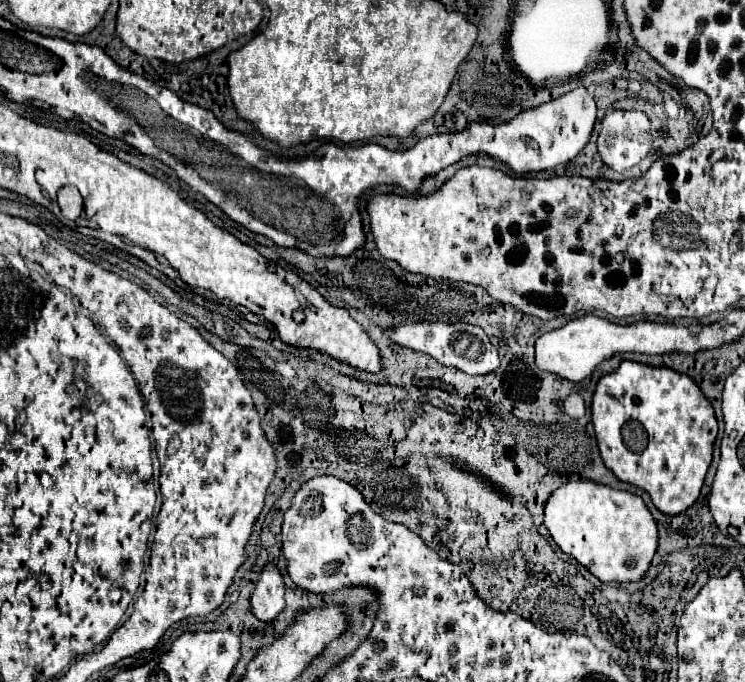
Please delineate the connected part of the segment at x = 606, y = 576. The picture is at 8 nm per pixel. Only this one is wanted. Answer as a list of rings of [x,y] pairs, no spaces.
[[[568,482],[546,502],[544,524],[562,552],[576,558],[600,582],[640,580],[658,548],[658,530],[644,500],[636,494],[598,486],[596,482]]]

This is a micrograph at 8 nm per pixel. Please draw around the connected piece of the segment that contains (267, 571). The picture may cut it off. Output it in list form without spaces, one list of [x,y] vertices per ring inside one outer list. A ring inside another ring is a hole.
[[[266,566],[252,594],[252,612],[258,620],[272,624],[284,610],[284,582],[274,566]]]

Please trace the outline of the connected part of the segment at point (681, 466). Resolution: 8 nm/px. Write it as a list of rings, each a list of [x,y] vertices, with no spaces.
[[[626,360],[614,374],[600,378],[592,402],[592,424],[604,464],[622,482],[646,490],[660,512],[670,516],[680,514],[696,502],[712,462],[712,446],[718,436],[718,422],[710,402],[690,376],[672,368],[654,368]]]

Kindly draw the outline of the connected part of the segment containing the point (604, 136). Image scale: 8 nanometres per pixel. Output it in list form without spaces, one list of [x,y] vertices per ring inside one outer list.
[[[610,110],[604,120],[602,120],[602,130],[598,136],[598,152],[602,162],[616,170],[616,172],[624,172],[628,168],[632,168],[634,164],[638,164],[642,158],[646,158],[646,154],[652,148],[652,132],[650,132],[650,120],[644,112],[640,110]]]

